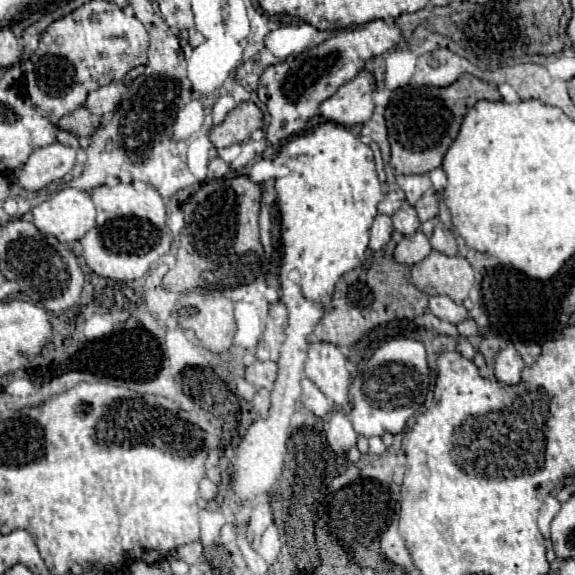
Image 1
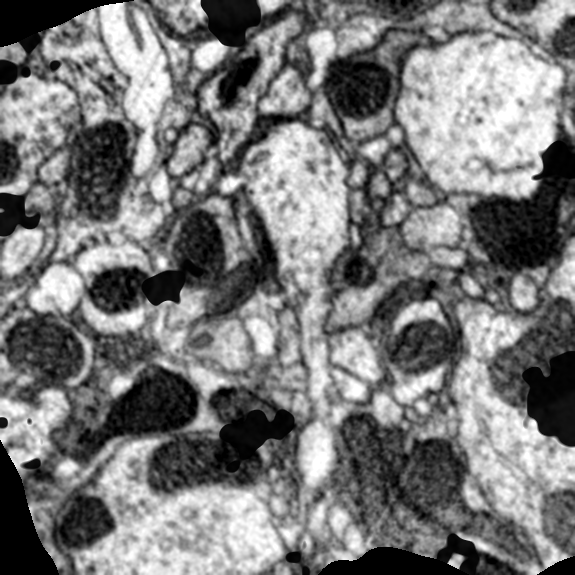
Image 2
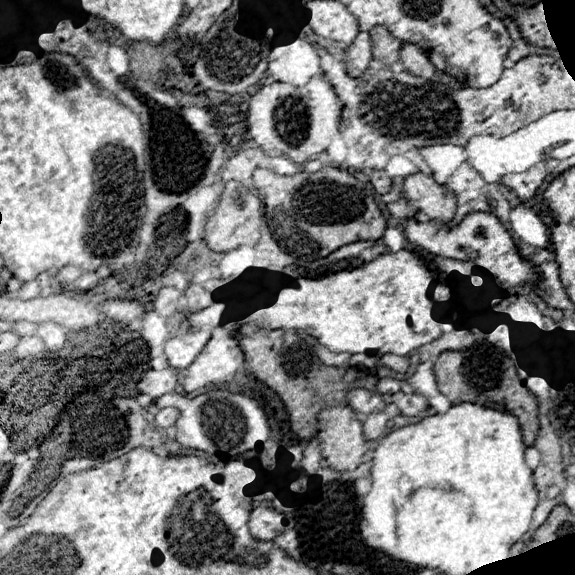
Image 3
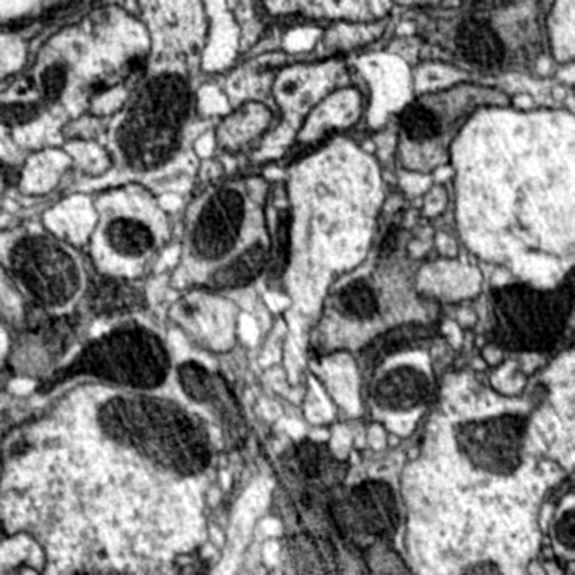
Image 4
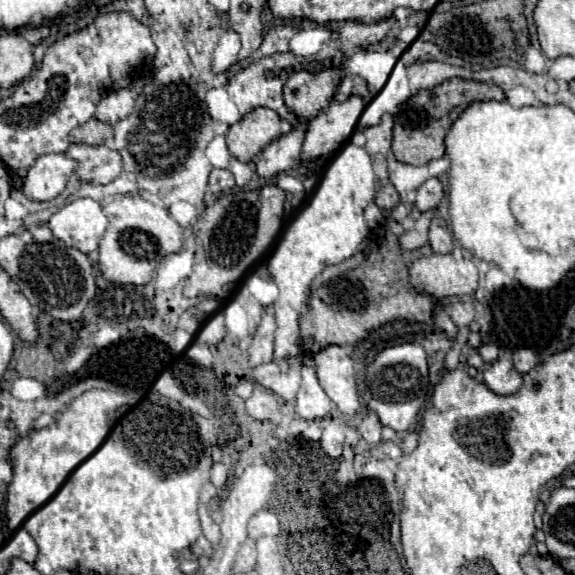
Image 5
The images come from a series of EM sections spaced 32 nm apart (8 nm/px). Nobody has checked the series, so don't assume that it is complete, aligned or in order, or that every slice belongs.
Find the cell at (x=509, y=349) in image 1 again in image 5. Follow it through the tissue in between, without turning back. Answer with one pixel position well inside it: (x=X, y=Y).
(x=501, y=377)

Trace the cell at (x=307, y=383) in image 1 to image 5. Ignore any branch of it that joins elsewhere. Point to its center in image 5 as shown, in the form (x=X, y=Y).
(x=312, y=401)

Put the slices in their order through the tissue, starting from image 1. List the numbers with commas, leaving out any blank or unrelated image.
1, 2, 3, 4, 5

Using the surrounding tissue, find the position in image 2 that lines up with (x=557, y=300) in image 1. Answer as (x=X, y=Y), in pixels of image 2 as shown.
(x=547, y=213)

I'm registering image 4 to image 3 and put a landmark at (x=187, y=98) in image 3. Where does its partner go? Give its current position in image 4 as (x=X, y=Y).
(x=77, y=330)

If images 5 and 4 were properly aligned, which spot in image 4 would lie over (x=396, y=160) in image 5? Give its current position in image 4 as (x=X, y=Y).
(x=404, y=167)

